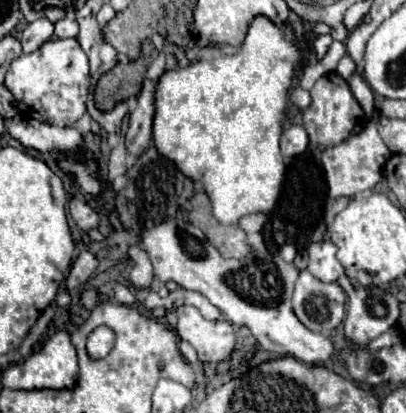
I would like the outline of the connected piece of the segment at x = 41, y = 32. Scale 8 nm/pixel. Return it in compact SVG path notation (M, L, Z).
M42 18L42 20L32 22L32 24L28 24L28 26L24 28L20 42L22 42L24 52L34 52L34 50L38 50L44 42L48 42L52 36L54 36L54 24L52 24L52 22L46 22L46 20Z

